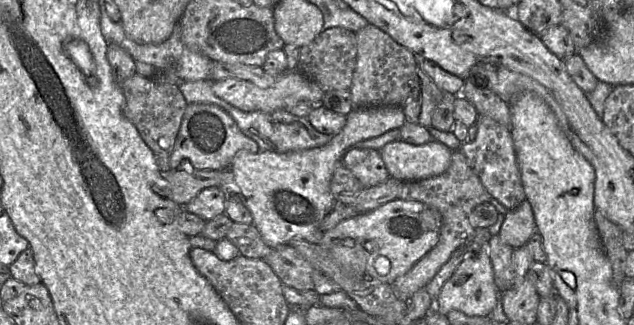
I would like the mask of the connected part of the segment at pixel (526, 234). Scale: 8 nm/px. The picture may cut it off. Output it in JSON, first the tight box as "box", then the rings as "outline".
{"box":[498,199,536,249],"outline":[[[525,199],[505,215],[498,235],[505,244],[516,249],[526,245],[535,232],[536,224],[532,207]]]}

